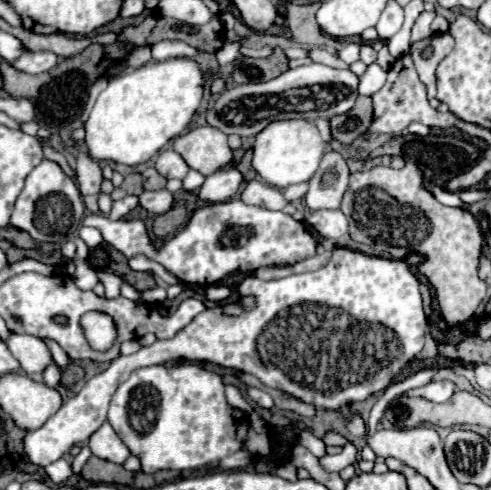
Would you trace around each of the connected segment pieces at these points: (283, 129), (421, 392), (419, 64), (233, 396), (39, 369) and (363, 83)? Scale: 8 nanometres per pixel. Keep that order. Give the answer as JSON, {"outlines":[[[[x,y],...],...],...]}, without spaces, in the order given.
{"outlines":[[[[290,119],[290,121],[272,121],[272,125],[266,125],[254,141],[254,159],[252,167],[272,187],[284,189],[294,183],[310,181],[310,177],[316,173],[320,159],[326,151],[326,143],[320,137],[320,131],[314,123],[304,119]]],[[[432,381],[424,387],[418,387],[418,389],[410,389],[406,391],[406,395],[414,395],[414,397],[424,397],[428,401],[434,401],[434,403],[444,403],[448,401],[452,395],[456,393],[456,385],[452,381]]],[[[442,33],[442,35],[434,35],[428,39],[422,39],[418,43],[414,43],[410,47],[410,55],[414,59],[414,67],[418,71],[420,81],[426,85],[428,89],[428,99],[436,97],[436,77],[434,71],[438,67],[438,63],[452,51],[452,35],[450,33]]],[[[226,385],[226,399],[228,399],[228,403],[232,405],[232,407],[236,407],[236,409],[242,409],[242,411],[252,411],[252,407],[250,407],[250,403],[240,395],[240,391],[234,387],[234,385]]],[[[10,335],[6,345],[12,351],[12,355],[20,361],[20,369],[30,377],[44,373],[44,369],[48,369],[48,365],[54,363],[48,345],[38,337]]],[[[370,63],[366,73],[360,77],[360,85],[358,85],[358,93],[360,95],[374,95],[376,91],[382,89],[386,81],[386,71],[378,65],[378,63]]]]}

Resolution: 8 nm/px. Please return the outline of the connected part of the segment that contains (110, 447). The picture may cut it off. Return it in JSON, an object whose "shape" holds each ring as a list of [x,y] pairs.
{"shape":[[[106,421],[100,425],[100,429],[96,433],[92,433],[92,437],[88,439],[88,447],[92,449],[92,453],[104,461],[112,461],[122,465],[126,461],[126,457],[130,455],[128,447],[122,443],[122,439],[114,433],[112,425]]]}

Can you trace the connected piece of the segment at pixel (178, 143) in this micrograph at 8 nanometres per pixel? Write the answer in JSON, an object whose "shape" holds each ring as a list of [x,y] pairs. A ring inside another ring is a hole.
{"shape":[[[196,127],[174,139],[174,151],[182,155],[190,169],[204,177],[216,173],[232,161],[232,149],[226,143],[226,135],[220,129]]]}

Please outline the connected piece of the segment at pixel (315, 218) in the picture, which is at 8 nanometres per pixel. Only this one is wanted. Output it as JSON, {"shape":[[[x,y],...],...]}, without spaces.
{"shape":[[[340,209],[314,211],[308,219],[308,225],[314,227],[324,239],[338,239],[340,235],[348,233],[348,221]]]}

